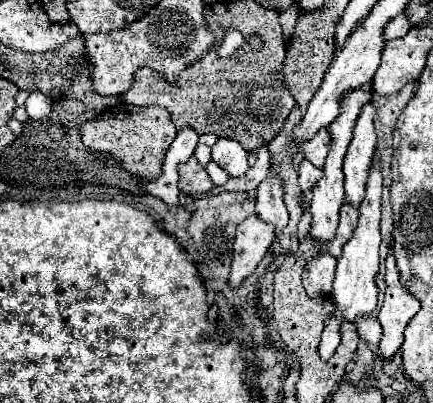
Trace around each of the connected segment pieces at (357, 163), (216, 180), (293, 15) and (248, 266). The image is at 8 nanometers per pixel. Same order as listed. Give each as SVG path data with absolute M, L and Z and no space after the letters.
M366 102L360 116L356 118L352 130L352 142L344 158L344 176L346 176L346 200L354 206L360 206L366 192L366 178L370 170L372 156L376 152L376 132L374 132L374 106Z
M210 162L210 164L206 166L206 172L208 172L208 176L210 176L210 180L212 180L214 186L222 186L222 184L228 182L228 174L226 174L222 168L214 166L214 162Z
M294 4L290 10L284 10L280 12L280 24L282 24L282 30L284 30L284 40L290 42L292 34L294 34L294 26L296 26L296 20L300 16L300 6Z
M256 214L240 222L240 226L236 228L236 240L232 252L234 256L230 272L232 286L240 286L240 282L256 270L258 262L264 258L272 242L274 242L274 226L260 220Z

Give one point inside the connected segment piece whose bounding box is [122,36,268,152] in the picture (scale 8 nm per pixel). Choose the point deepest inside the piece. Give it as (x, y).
(209, 98)

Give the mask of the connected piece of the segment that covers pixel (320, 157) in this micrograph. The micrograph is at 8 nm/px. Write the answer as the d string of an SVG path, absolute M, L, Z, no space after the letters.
M322 128L310 140L302 140L298 146L300 146L300 152L304 154L306 160L310 160L316 168L322 168L328 148L330 148L330 134L326 128Z

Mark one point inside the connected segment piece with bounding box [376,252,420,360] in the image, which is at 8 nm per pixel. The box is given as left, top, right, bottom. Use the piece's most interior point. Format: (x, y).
(398, 308)

